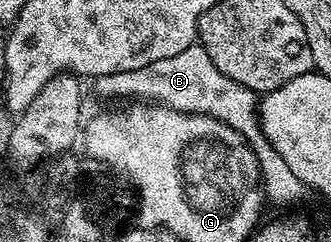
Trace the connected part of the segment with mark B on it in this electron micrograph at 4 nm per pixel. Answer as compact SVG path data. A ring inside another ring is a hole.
M201 46L190 47L189 49L185 49L182 53L177 53L173 57L164 57L162 61L153 61L153 65L145 65L145 69L133 69L129 73L109 73L108 75L100 75L98 78L94 80L95 87L100 91L103 95L127 95L123 97L130 97L135 101L150 101L153 103L162 103L165 107L172 107L173 109L177 109L178 111L188 111L189 113L193 113L194 115L211 115L214 119L221 120L225 125L229 125L232 127L237 133L241 133L244 139L247 140L248 143L251 144L252 147L255 148L260 160L267 161L267 159L271 159L272 167L264 166L261 171L261 190L266 196L268 200L271 199L275 203L293 203L297 199L301 198L303 194L305 194L305 188L303 182L301 181L301 177L297 177L293 174L293 169L289 169L289 165L285 165L285 161L281 161L281 157L275 154L275 150L271 148L271 142L263 136L263 130L261 129L261 125L259 124L259 109L257 106L257 95L256 92L251 91L245 85L237 85L237 81L233 81L233 77L225 77L225 73L221 73L221 69L217 69L217 65L213 65L213 61L209 58L209 53L205 53L205 49Z

